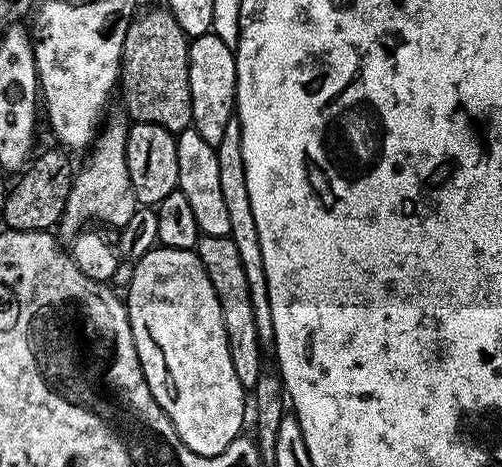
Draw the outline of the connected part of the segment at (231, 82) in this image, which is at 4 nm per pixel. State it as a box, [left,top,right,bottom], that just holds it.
[188,33,236,144]

